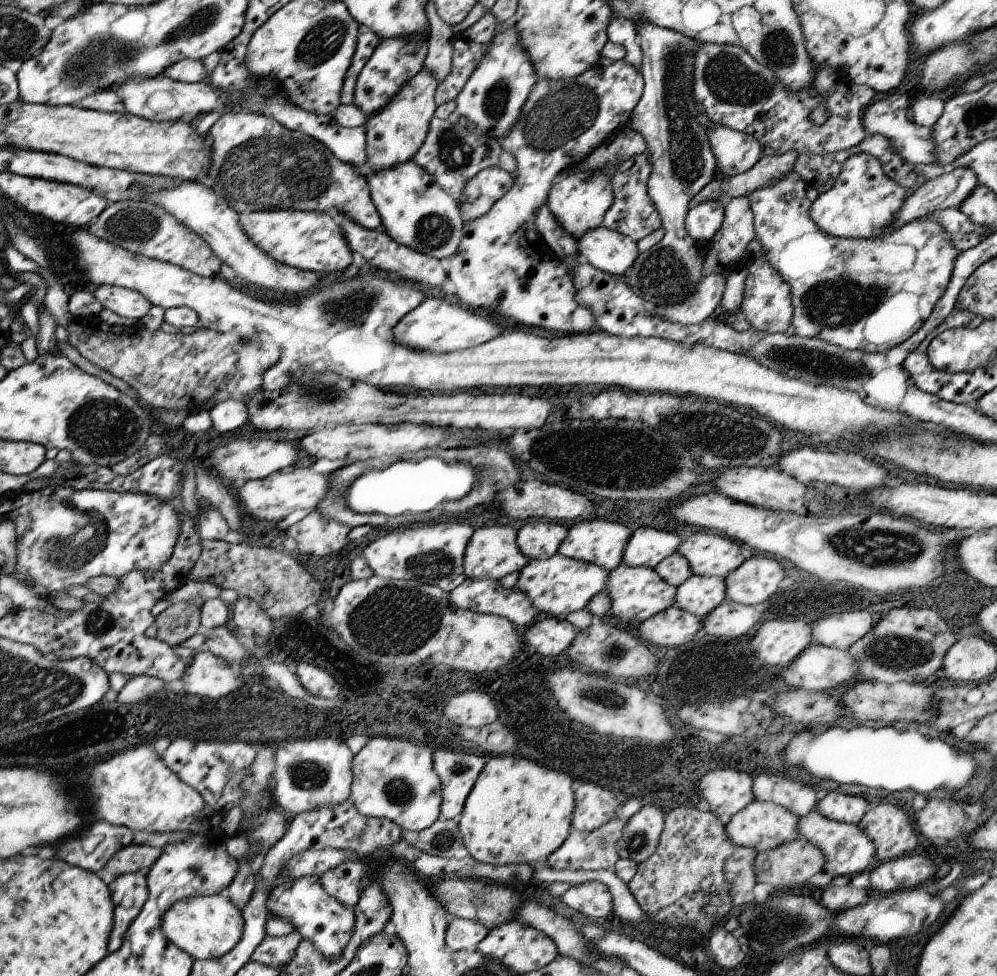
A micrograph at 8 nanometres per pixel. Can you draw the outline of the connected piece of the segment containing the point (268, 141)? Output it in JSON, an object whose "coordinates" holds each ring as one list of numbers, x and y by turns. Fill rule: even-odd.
{"coordinates":[[231,110,223,114,207,134,211,146,211,166,209,178,215,182,211,192,221,196,237,214,243,212,259,212,259,210,299,210,299,212,319,212,319,214,333,214,333,216,347,216,355,224,365,230,375,230,381,226,381,218,373,206,367,178,355,172,353,164,345,164,337,160,331,150,321,144,319,140,303,134,293,132,279,124,275,118,249,114,243,110]]}

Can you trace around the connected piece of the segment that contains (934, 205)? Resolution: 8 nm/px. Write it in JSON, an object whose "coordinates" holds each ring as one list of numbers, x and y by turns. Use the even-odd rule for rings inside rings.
{"coordinates":[[955,168,951,172,947,170,945,174,939,174,935,180,927,180,925,184,921,184,915,190,915,194,905,200,891,228,899,230,907,222,921,220,941,208,959,210,959,206,963,206,963,200,971,196,977,186,979,182,969,168]]}

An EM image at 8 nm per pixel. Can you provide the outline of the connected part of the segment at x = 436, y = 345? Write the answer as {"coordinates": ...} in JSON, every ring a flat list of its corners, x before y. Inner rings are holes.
{"coordinates":[[453,298,447,302,443,300,423,300,417,308,413,308,409,314,405,314,397,326,393,328,393,340,397,346,415,350,415,352,429,352,429,354,453,354,461,350,469,350,475,346,481,346,501,334,501,328,497,320,491,320,487,316,475,316,469,310,461,310,455,306]]}

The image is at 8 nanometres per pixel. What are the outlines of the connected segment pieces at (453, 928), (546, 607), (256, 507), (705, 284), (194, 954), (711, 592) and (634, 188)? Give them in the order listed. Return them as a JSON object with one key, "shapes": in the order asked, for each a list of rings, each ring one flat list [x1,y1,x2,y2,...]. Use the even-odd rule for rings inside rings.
{"shapes":[[[451,918,445,930,445,944,455,952,475,952,477,944,489,934,489,928,475,920]],[[555,554,545,560,529,560,529,564,521,568,513,588,527,594,531,600,531,606,535,606,535,610,541,612,543,616,565,620,571,612,585,608,593,596,605,590,607,578,609,578,609,572,595,564,585,564,585,562]],[[297,468,297,470,279,470,275,474,269,474,263,480,249,480,235,492,235,498,243,502,241,508,249,516,259,518,259,520,277,522,277,520,285,518,287,514,291,514,297,508,315,510,319,500,325,498,327,490,329,490,329,478,325,478,321,474,315,474,309,468,307,470]],[[709,274,697,284,695,292,687,300,655,306,653,316,667,320,671,324,697,326,703,320,719,314,723,290,725,290,725,278,721,274]],[[225,894,177,900,173,902,173,906,169,906,169,910,165,910,159,922,161,934,167,938,167,942,187,952,191,960,223,958,241,940,243,924,245,920,241,916,241,910]],[[689,576,675,592,675,606,683,612,691,612,699,618,707,616,725,600,725,580,723,578,703,578]],[[647,152,637,154,633,158,627,158,627,162,621,162,615,168,615,174,611,176,611,186,613,186,613,204,603,216,601,228,607,228,611,232,619,232,635,242,643,240,657,228,661,228,661,218,657,214,657,208,653,206,649,194,647,194,647,178,649,178,649,162,647,162]]]}

